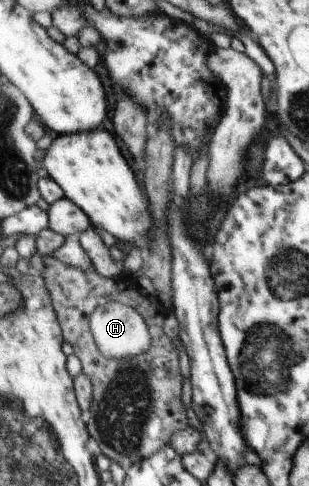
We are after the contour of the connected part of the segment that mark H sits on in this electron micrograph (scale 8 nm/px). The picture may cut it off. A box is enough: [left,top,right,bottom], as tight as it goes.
[91,300,153,358]

